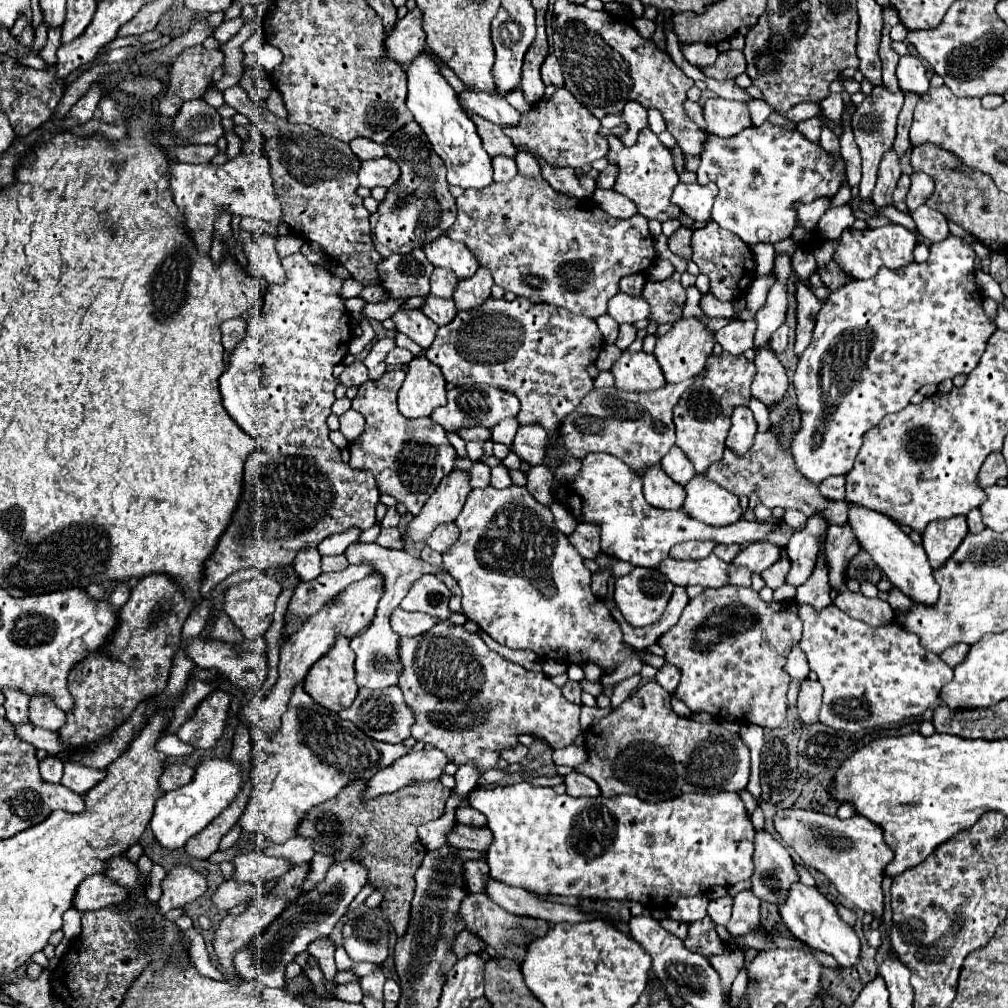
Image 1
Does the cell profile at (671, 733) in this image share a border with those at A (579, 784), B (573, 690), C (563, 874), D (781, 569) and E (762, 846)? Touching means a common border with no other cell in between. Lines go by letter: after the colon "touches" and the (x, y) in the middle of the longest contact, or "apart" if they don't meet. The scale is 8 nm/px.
A: touches (591, 778)
B: apart
C: touches (670, 798)
D: apart
E: apart

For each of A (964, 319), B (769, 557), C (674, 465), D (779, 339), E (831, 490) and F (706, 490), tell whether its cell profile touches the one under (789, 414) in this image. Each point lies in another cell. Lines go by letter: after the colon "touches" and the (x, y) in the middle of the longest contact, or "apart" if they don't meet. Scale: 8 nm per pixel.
A: touches (800, 424)
B: apart
C: apart
D: apart
E: apart
F: apart

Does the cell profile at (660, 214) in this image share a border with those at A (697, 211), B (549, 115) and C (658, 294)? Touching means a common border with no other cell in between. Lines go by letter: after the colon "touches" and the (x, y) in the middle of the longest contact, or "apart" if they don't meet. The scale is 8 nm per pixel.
A: touches (671, 195)
B: touches (608, 146)
C: apart

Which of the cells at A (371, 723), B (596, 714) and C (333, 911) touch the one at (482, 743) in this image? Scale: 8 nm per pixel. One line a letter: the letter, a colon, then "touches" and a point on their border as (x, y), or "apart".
A: touches (408, 707)
B: touches (579, 718)
C: apart

